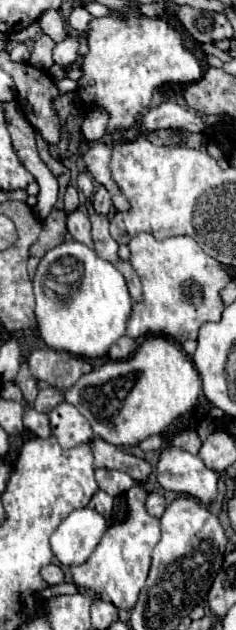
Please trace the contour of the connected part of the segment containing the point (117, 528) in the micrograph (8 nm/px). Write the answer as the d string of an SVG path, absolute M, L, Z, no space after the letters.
M133 486L125 492L127 500L127 516L121 522L115 522L107 528L105 536L101 538L95 552L89 560L81 566L71 566L69 576L79 588L89 588L97 592L103 600L111 602L121 610L131 610L137 602L141 588L145 586L149 566L151 566L151 552L161 538L159 520L149 516L145 510L147 492L141 486Z

